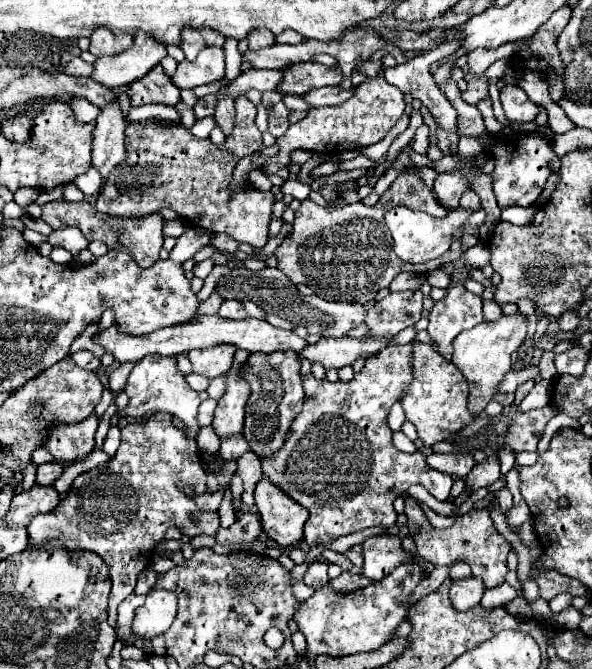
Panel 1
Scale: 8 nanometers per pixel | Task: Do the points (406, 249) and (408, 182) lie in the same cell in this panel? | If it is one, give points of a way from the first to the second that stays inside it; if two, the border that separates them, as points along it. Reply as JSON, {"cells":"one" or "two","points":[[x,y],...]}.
{"cells":"two","points":[[390,234],[384,216],[389,209],[396,206],[405,206],[412,210],[427,212],[436,218],[444,218],[446,213]]}

